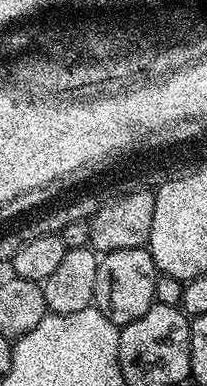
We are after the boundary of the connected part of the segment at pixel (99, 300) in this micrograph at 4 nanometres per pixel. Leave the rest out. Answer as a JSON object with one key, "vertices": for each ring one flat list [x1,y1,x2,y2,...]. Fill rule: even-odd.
{"vertices":[[146,246,108,251,97,265,93,306,101,313,105,313,105,317,109,317,109,321,113,321,115,327,123,328,143,317,156,303,155,290,160,274]]}

